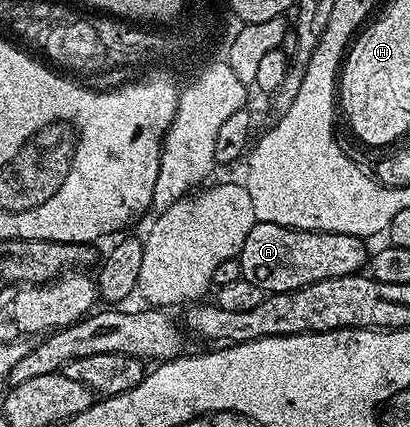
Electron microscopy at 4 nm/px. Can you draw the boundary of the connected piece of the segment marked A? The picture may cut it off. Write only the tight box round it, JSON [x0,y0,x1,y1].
[239,223,370,293]

